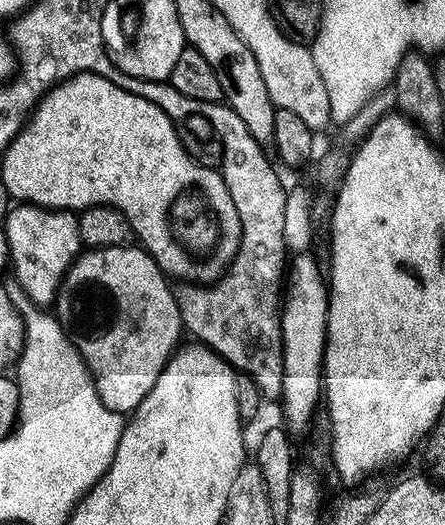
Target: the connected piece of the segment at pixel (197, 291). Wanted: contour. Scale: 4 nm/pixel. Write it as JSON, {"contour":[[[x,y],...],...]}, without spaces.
{"contour":[[[266,164],[259,176],[247,182],[246,188],[238,189],[234,176],[228,170],[222,172],[224,182],[228,184],[228,194],[236,206],[236,214],[242,223],[242,240],[238,243],[238,252],[231,260],[229,268],[220,279],[209,286],[199,286],[186,282],[177,289],[176,299],[182,315],[182,327],[194,335],[197,343],[210,348],[222,357],[231,369],[250,377],[267,400],[281,401],[284,386],[284,358],[282,357],[282,313],[280,311],[280,293],[284,288],[284,273],[288,268],[288,249],[284,238],[284,210],[288,188],[282,185],[274,168]]]}

